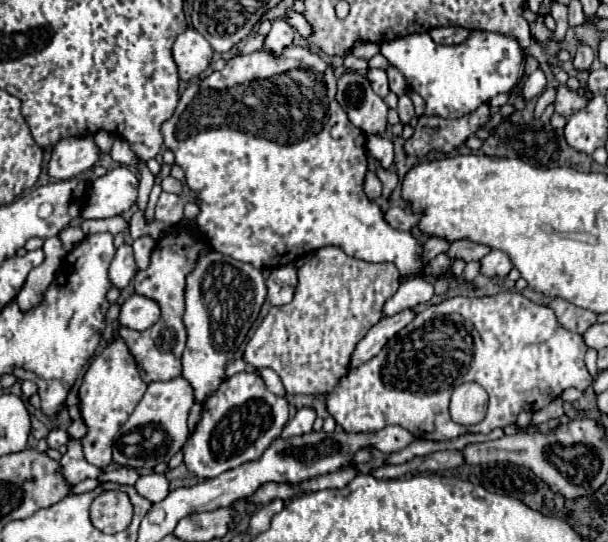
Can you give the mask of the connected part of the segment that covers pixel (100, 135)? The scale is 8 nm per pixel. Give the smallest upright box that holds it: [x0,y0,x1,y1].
[93,130,113,154]

